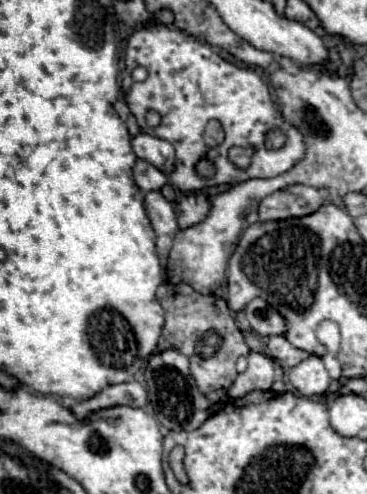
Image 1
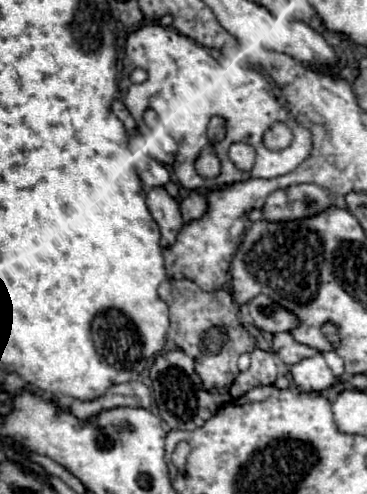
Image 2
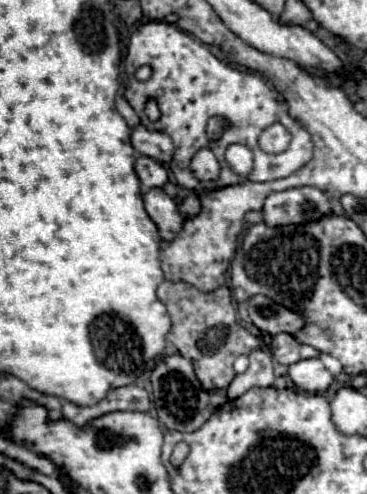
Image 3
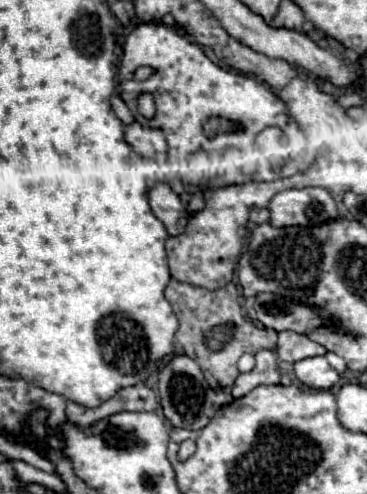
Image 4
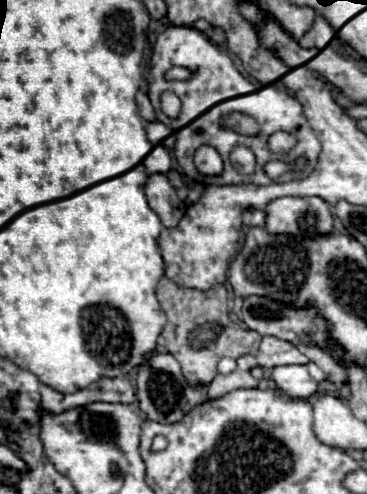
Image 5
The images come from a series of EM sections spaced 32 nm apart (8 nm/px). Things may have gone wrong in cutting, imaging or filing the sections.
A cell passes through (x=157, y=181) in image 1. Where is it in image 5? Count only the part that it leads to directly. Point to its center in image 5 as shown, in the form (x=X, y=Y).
(x=157, y=159)

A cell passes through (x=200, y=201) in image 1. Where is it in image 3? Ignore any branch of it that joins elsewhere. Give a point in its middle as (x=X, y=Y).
(x=192, y=206)

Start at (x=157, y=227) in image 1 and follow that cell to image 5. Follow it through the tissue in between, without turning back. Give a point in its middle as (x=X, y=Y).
(x=163, y=197)

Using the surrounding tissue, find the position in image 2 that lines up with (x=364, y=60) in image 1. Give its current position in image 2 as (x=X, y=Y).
(x=366, y=58)

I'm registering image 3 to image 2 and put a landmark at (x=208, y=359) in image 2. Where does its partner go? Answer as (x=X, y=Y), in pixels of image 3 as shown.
(x=205, y=361)

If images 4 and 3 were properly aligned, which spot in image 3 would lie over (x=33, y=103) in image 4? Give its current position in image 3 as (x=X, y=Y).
(x=38, y=102)

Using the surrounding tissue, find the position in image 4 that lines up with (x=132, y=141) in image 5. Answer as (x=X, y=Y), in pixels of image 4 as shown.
(x=111, y=141)

